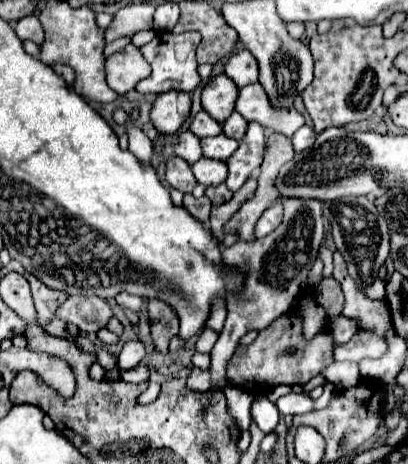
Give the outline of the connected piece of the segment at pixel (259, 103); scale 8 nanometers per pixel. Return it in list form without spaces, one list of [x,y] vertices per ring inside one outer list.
[[[259,82],[243,86],[239,90],[235,110],[247,122],[257,122],[257,124],[271,128],[275,132],[281,132],[289,138],[305,124],[305,118],[293,106],[291,106],[291,110],[279,110],[279,108],[271,106],[271,100],[267,100],[267,94],[265,94],[263,86],[259,86]]]

